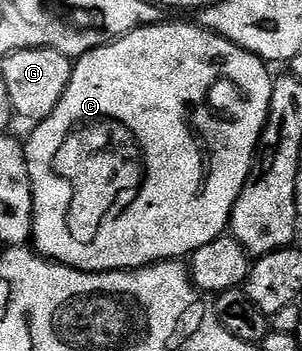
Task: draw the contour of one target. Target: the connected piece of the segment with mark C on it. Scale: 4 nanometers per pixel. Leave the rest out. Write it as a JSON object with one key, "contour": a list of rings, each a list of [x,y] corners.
{"contour":[[[162,22],[159,24],[146,24],[144,28],[137,28],[134,32],[128,32],[125,36],[118,36],[109,44],[104,44],[102,48],[91,50],[87,54],[76,57],[71,74],[71,82],[67,82],[67,90],[63,98],[59,98],[59,106],[47,119],[40,121],[37,128],[30,134],[29,140],[24,141],[25,157],[27,158],[27,170],[31,178],[33,187],[33,239],[36,251],[47,260],[52,260],[59,264],[66,264],[68,268],[78,268],[81,272],[127,272],[138,268],[146,268],[149,264],[161,264],[165,260],[180,261],[182,258],[188,258],[193,255],[199,246],[207,246],[215,238],[219,238],[229,227],[229,219],[233,217],[233,207],[251,174],[253,157],[257,155],[257,143],[261,141],[261,131],[265,128],[267,114],[271,106],[271,90],[273,89],[274,77],[269,76],[270,65],[264,60],[260,60],[255,54],[235,46],[227,38],[223,38],[214,32],[208,32],[196,22],[190,24],[168,24]]]}

